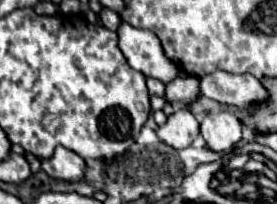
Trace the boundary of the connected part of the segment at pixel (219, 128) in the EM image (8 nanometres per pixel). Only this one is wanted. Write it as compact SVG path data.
M230 110L208 112L200 124L200 132L214 152L232 152L242 140L242 122Z

